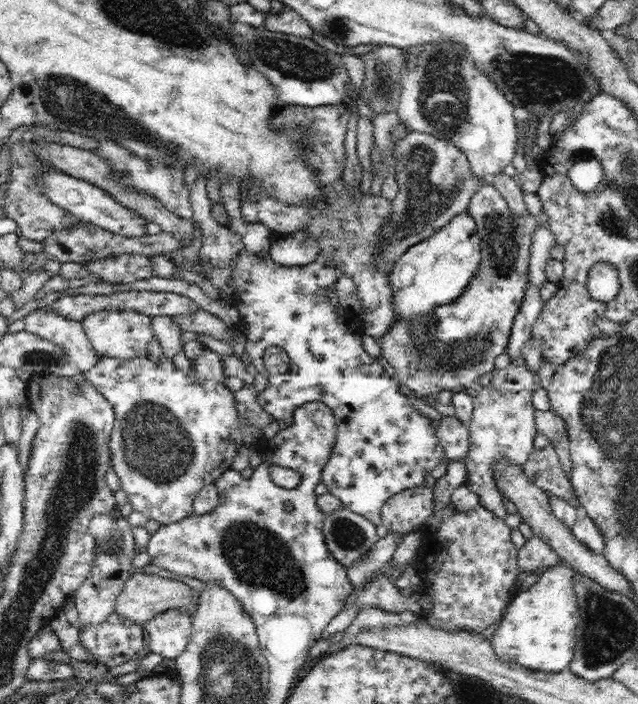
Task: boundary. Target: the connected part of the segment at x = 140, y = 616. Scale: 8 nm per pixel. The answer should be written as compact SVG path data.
M135 572L131 575L122 596L118 597L116 601L115 610L120 611L121 614L129 615L130 618L134 619L134 622L143 625L148 620L160 617L169 610L176 610L179 613L193 616L201 605L202 593L196 594L196 590L182 580L166 578L166 576L160 576L156 572L152 572L152 574Z

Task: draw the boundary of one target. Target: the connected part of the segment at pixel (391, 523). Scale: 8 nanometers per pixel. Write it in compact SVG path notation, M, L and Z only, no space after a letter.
M410 489L389 498L382 510L382 524L388 531L416 531L433 512L433 490Z

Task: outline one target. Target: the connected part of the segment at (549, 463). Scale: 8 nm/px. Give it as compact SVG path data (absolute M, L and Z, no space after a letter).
M553 448L534 450L523 466L530 482L551 492L553 496L560 497L577 511L584 510L574 492L571 478L565 476L561 470L558 456Z

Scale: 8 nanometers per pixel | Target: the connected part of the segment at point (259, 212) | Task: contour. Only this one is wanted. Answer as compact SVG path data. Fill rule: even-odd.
M274 200L262 201L258 205L242 205L242 212L246 220L266 224L273 233L299 230L303 222L302 208L282 208L282 205Z

